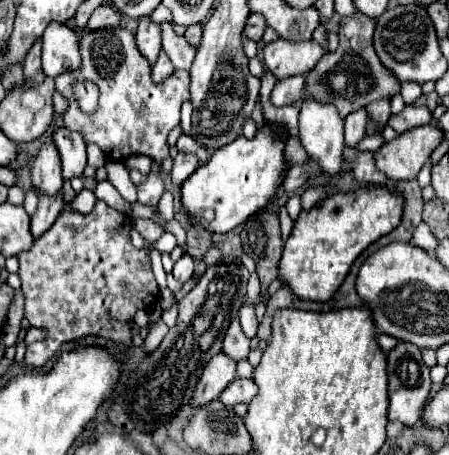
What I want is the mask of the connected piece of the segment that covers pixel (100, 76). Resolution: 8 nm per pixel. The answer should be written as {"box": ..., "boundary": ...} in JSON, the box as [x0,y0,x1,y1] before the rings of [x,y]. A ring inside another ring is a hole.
{"box":[55,26,190,164],"boundary":[[[122,26],[84,30],[78,44],[82,56],[80,68],[55,78],[56,90],[68,101],[68,110],[62,116],[64,126],[80,132],[86,144],[98,144],[108,160],[122,162],[132,154],[146,154],[162,164],[170,150],[168,134],[180,124],[180,106],[190,96],[190,74],[186,70],[174,70],[166,82],[154,84],[150,78],[152,68],[138,52],[134,34]],[[76,79],[90,80],[100,88],[98,110],[92,116],[80,112],[72,92],[72,83]]]}

